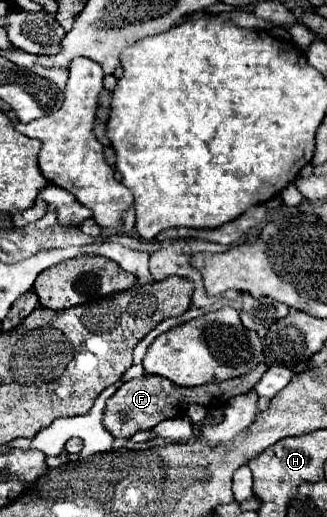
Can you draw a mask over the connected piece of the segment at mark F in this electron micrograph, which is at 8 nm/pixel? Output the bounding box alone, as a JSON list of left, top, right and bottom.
[104,365,266,437]

